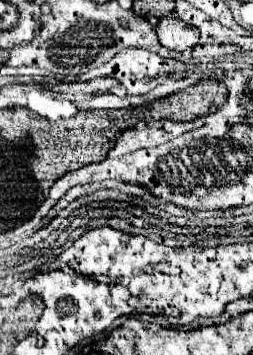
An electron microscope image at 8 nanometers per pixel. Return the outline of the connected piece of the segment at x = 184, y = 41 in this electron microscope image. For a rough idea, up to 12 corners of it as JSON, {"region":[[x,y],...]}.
{"region":[[168,16],[158,24],[164,48],[184,52],[198,44],[198,28]]}

